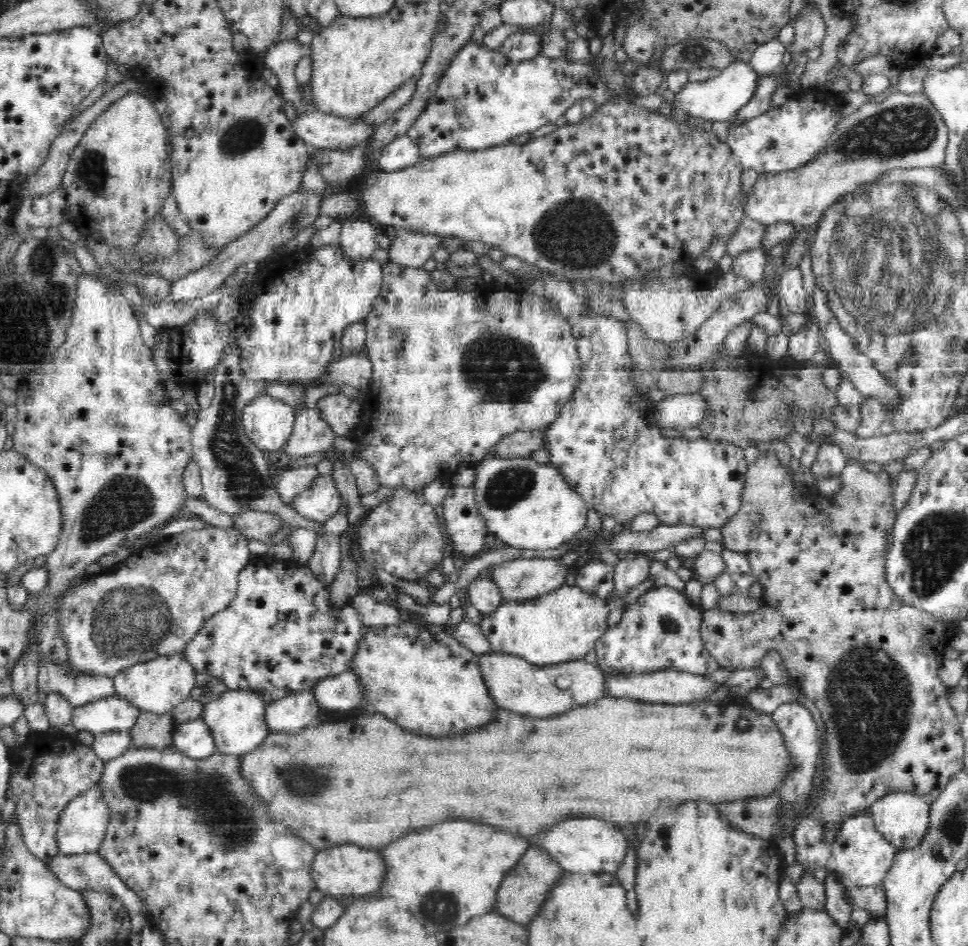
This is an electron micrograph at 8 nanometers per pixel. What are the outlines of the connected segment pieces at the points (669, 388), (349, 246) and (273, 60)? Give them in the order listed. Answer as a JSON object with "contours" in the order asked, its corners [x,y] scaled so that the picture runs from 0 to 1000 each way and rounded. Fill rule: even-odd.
{"contours":[[[[702,390],[684,391],[681,395],[679,407],[688,420],[697,415],[721,415],[722,410],[727,406],[727,390]]],[[[365,229],[352,233],[350,258],[355,267],[366,275],[382,274],[386,264],[392,262],[388,256],[390,242],[385,236],[376,230]]],[[[306,40],[287,43],[285,48],[281,47],[273,60],[274,72],[282,74],[289,86],[286,94],[288,100],[300,107],[308,119],[322,116],[320,111],[316,111],[311,106],[310,90],[304,79],[309,63],[314,59],[321,59],[320,48],[314,48]]]]}

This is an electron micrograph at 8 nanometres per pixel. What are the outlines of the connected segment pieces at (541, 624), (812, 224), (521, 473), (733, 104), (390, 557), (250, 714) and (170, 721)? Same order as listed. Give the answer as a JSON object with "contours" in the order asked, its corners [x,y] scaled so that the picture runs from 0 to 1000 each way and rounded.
{"contours":[[[[582,617],[570,626],[541,634],[521,635],[510,647],[498,649],[496,663],[509,689],[533,692],[554,704],[601,697],[628,664],[628,638],[595,618]]],[[[923,97],[918,103],[913,105],[913,108],[908,109],[893,109],[887,113],[886,116],[880,121],[873,122],[867,125],[866,132],[863,133],[862,141],[857,144],[857,149],[850,154],[849,158],[846,158],[842,162],[842,165],[838,167],[837,170],[821,177],[818,179],[809,179],[808,182],[795,183],[791,182],[784,186],[783,190],[777,197],[774,207],[774,214],[772,217],[772,223],[774,230],[777,233],[782,233],[789,238],[795,238],[803,235],[816,235],[822,239],[823,242],[829,241],[833,245],[843,243],[847,229],[851,225],[851,222],[855,221],[858,217],[862,217],[870,207],[875,204],[884,202],[889,195],[898,193],[901,190],[904,190],[909,183],[915,182],[916,179],[921,178],[957,178],[965,177],[968,179],[974,179],[974,170],[977,167],[977,152],[979,149],[980,137],[976,132],[975,126],[971,123],[971,119],[968,117],[968,114],[963,110],[963,107],[957,101],[955,97],[948,97],[946,99],[934,99],[933,97]]],[[[545,483],[523,485],[500,485],[492,490],[492,505],[490,512],[493,519],[493,533],[497,545],[504,553],[506,566],[529,579],[546,579],[546,581],[566,581],[576,579],[591,570],[606,556],[606,541],[608,537],[604,529],[576,500],[576,497],[565,490],[556,490]]],[[[758,63],[751,72],[744,74],[740,82],[727,87],[712,87],[697,99],[696,116],[702,125],[729,126],[740,129],[754,128],[764,114],[779,101],[781,75],[775,66]]],[[[412,516],[398,526],[390,535],[382,539],[377,545],[375,557],[372,557],[370,569],[374,576],[371,579],[378,596],[386,603],[395,600],[408,608],[411,612],[437,615],[438,609],[444,603],[455,601],[455,594],[459,592],[461,581],[461,567],[458,563],[457,553],[452,552],[452,543],[448,541],[448,534],[442,533],[433,517]]],[[[238,729],[211,745],[208,760],[216,766],[220,775],[222,792],[225,796],[251,800],[267,791],[280,774],[275,765],[274,751],[277,743],[267,732],[260,729]]],[[[147,752],[142,764],[132,772],[137,791],[175,791],[179,789],[182,763],[177,753],[157,755]]]]}

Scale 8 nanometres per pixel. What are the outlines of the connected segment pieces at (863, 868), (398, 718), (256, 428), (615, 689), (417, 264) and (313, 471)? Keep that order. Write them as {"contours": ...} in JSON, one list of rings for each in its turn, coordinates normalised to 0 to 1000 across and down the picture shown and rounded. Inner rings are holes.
{"contours":[[[[888,858],[869,869],[858,890],[857,916],[865,926],[884,938],[909,936],[923,914],[927,901],[928,897],[906,878],[902,865]]],[[[424,658],[382,663],[372,677],[372,685],[362,707],[373,715],[378,726],[378,742],[373,747],[376,753],[397,754],[409,765],[415,765],[415,770],[434,778],[473,778],[500,770],[517,751],[517,745],[506,735],[493,696],[492,690],[461,667],[434,666],[434,662]]],[[[271,415],[252,431],[250,453],[269,476],[291,476],[303,460],[306,443],[303,429]]],[[[688,707],[673,711],[646,714],[645,711],[626,711],[628,733],[632,738],[654,737],[655,740],[675,741],[684,744],[715,743],[719,738],[725,738],[738,729],[738,721],[733,721],[727,714],[718,714],[707,709]]],[[[411,241],[404,246],[403,277],[424,283],[435,283],[450,264],[459,262],[457,251],[448,247],[421,245]]],[[[314,493],[285,500],[285,520],[289,529],[302,536],[303,529],[330,503],[326,493]]]]}

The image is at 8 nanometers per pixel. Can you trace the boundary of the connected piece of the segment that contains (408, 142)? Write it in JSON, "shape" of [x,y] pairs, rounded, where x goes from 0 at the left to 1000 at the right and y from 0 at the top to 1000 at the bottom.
{"shape":[[[419,142],[399,152],[388,169],[387,179],[408,181],[427,174],[434,168],[432,153]]]}

